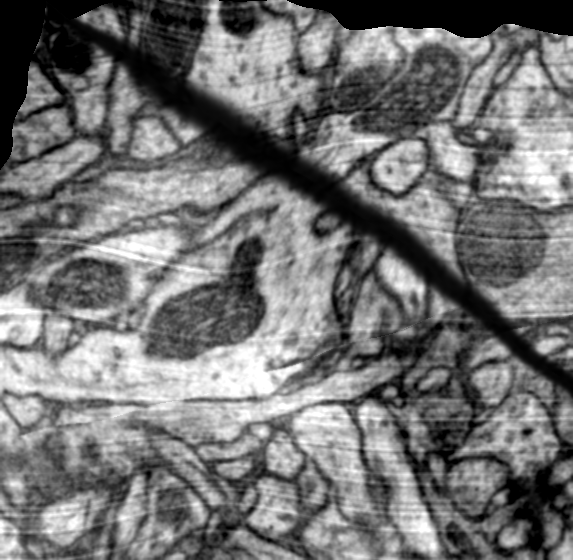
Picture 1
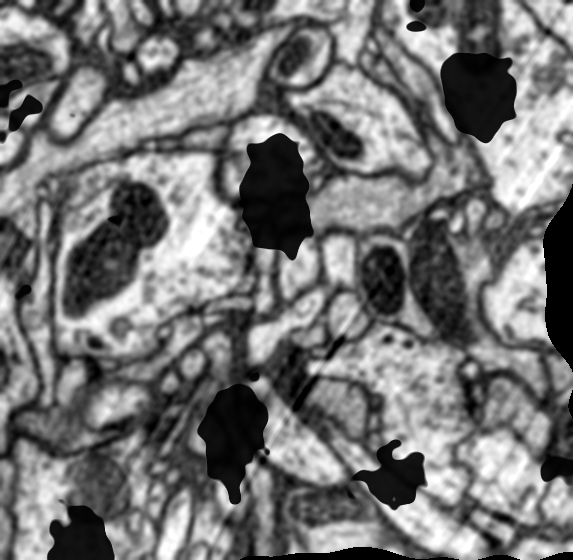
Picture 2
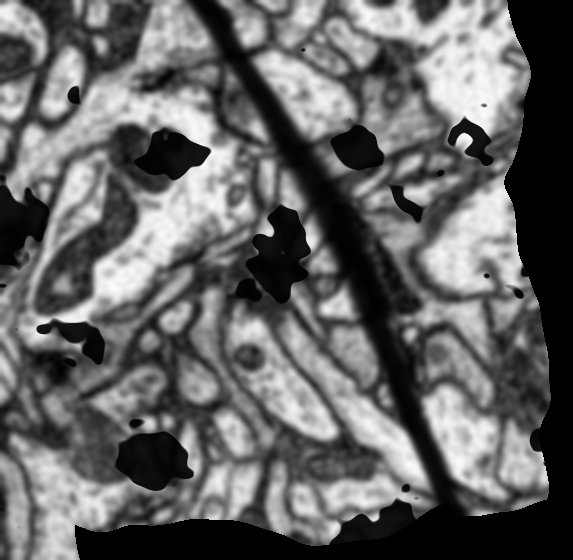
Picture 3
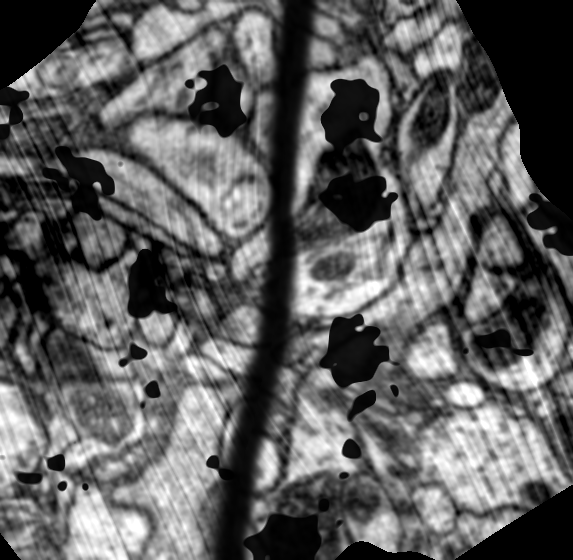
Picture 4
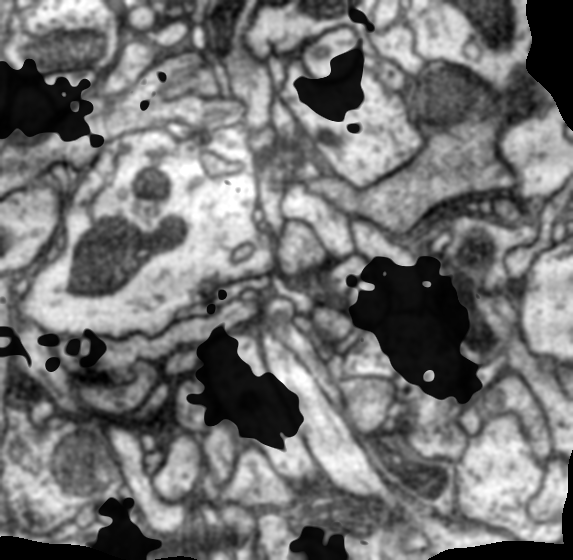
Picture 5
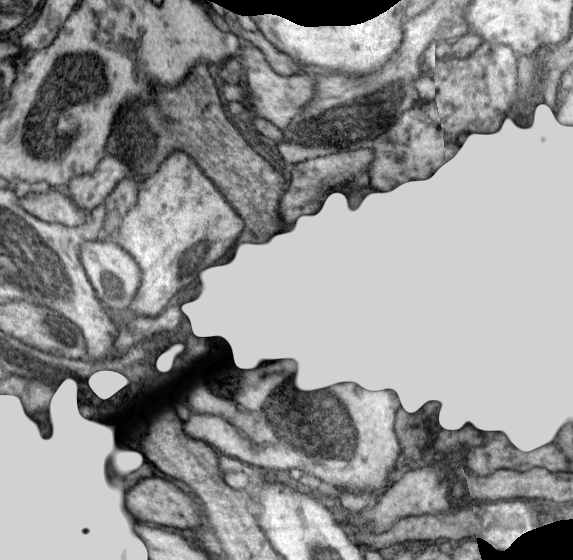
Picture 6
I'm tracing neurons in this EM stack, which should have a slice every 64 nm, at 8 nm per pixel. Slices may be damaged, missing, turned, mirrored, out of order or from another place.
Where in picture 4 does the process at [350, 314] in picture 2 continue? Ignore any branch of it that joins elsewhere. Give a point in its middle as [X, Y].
[156, 324]

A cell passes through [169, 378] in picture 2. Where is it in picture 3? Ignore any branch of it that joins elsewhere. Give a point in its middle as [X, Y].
[149, 342]

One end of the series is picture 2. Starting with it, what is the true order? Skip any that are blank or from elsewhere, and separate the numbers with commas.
2, 3, 6, 5, 4, 1

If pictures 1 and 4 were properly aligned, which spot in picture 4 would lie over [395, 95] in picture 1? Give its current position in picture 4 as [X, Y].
[325, 521]

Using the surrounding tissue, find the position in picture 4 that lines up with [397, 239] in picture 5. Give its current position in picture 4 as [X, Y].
[172, 380]

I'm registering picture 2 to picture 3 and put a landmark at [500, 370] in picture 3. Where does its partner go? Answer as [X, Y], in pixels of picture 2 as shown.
[564, 420]

